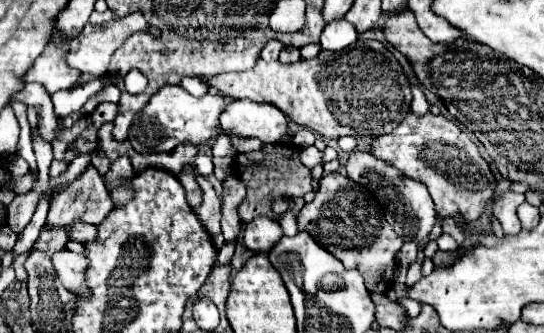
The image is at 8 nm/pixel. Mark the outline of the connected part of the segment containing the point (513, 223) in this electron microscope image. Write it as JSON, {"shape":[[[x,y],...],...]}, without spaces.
{"shape":[[[507,191],[499,197],[493,197],[493,205],[491,211],[493,215],[499,219],[499,223],[503,225],[503,231],[507,235],[517,235],[521,231],[521,223],[517,219],[517,207],[525,201],[525,195],[515,193],[515,191]]]}

